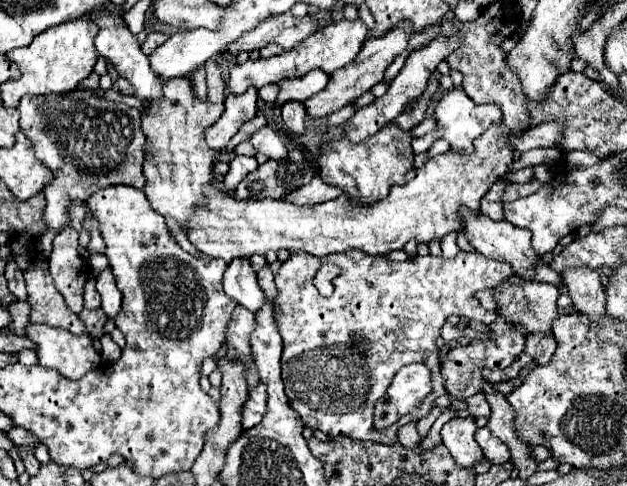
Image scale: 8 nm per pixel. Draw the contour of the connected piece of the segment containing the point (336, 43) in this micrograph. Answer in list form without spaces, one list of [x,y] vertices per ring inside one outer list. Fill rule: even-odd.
[[[342,19],[342,21],[338,21],[338,25],[330,25],[322,31],[306,37],[294,49],[284,51],[278,57],[268,57],[268,59],[260,57],[258,61],[246,61],[244,65],[234,63],[228,69],[226,95],[242,95],[250,87],[260,89],[268,83],[280,83],[282,79],[296,79],[296,77],[306,75],[310,69],[320,69],[326,75],[332,75],[336,69],[346,67],[348,63],[352,63],[356,59],[356,55],[360,53],[362,45],[366,41],[366,35],[368,35],[368,29],[360,19],[356,19],[356,21]]]

